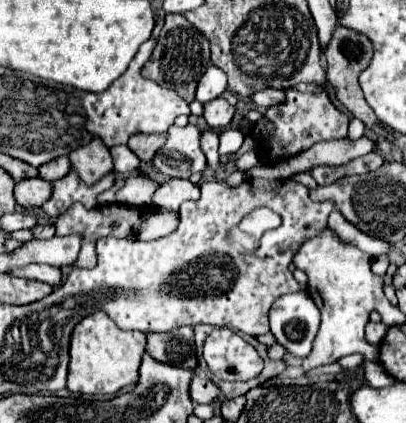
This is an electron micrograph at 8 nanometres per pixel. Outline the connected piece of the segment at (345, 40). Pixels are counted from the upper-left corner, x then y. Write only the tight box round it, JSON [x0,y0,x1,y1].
[323,23,379,129]

